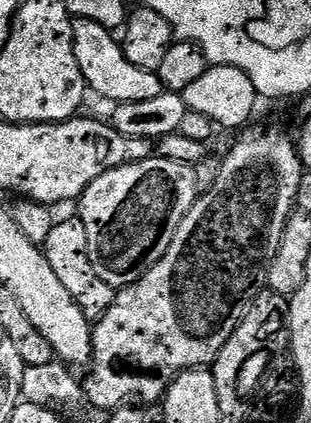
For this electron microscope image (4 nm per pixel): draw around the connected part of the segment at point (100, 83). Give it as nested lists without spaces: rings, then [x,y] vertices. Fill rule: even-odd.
[[[74,17],[72,22],[72,41],[75,42],[76,61],[83,72],[88,89],[111,101],[111,104],[145,102],[157,98],[164,92],[161,79],[156,72],[140,70],[127,61],[120,41],[113,38],[114,33],[97,22],[87,18]]]

